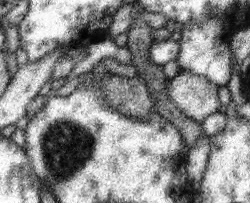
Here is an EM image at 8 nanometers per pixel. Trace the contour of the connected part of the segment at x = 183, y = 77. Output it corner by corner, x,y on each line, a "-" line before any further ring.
180,70
174,78
169,79
167,95
171,103
184,115
199,124
218,111
224,109
219,101
219,86
188,70

